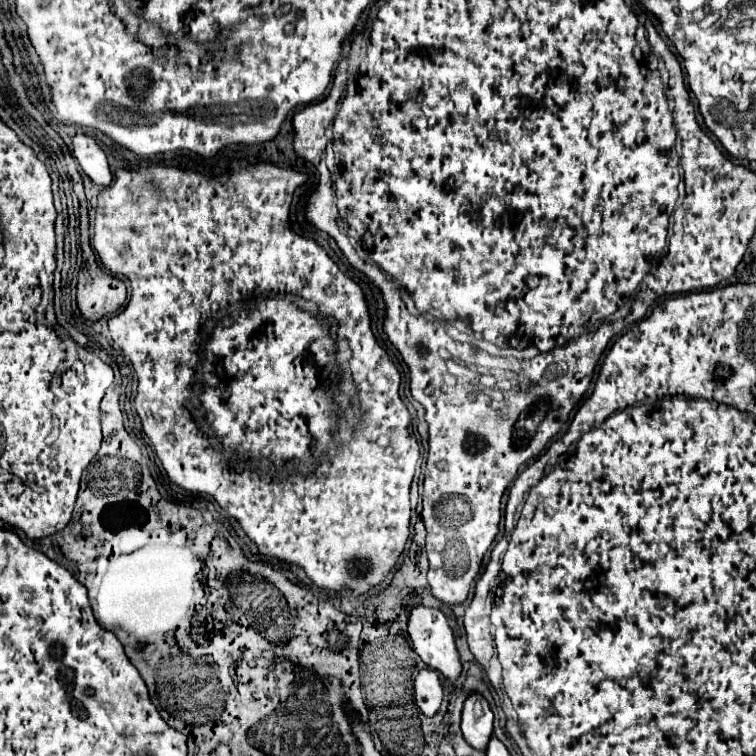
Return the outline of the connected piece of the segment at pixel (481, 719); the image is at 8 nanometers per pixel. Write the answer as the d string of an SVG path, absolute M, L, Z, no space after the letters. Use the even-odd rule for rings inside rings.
M471 695L465 701L461 731L473 749L487 751L489 739L493 735L493 713L481 695Z

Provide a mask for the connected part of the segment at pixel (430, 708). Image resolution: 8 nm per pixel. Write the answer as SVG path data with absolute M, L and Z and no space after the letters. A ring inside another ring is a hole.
M423 669L415 677L415 703L427 715L435 717L439 713L443 701L443 687L439 681L439 673L433 669Z

